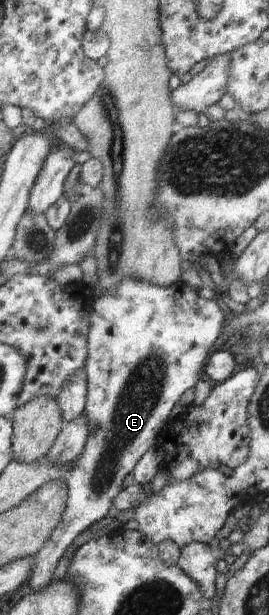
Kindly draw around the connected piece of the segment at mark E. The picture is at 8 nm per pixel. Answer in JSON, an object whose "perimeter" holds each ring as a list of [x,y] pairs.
{"perimeter":[[[126,277],[113,289],[103,292],[99,297],[94,298],[93,304],[89,318],[91,331],[87,336],[87,359],[84,368],[87,380],[87,395],[83,410],[83,416],[87,419],[91,429],[87,436],[84,450],[81,452],[81,455],[72,462],[70,473],[65,481],[67,484],[67,503],[61,521],[52,531],[50,538],[46,540],[44,546],[37,552],[36,556],[34,556],[36,559],[36,566],[33,568],[30,580],[28,581],[32,593],[35,591],[42,591],[51,582],[58,560],[62,558],[62,554],[64,554],[66,548],[68,548],[68,546],[74,542],[76,536],[81,532],[84,532],[88,526],[98,522],[98,520],[103,519],[104,516],[106,516],[110,507],[113,506],[113,500],[123,489],[122,482],[124,482],[124,478],[134,470],[135,464],[138,464],[138,461],[144,456],[144,454],[146,454],[146,452],[148,452],[148,450],[150,450],[150,448],[157,446],[156,438],[158,437],[160,430],[162,430],[169,421],[168,417],[170,416],[170,412],[172,412],[172,408],[174,408],[174,404],[181,400],[181,396],[188,389],[194,389],[200,378],[205,377],[204,372],[207,358],[213,352],[212,346],[214,346],[214,343],[223,336],[226,322],[224,320],[224,315],[222,315],[222,310],[216,303],[215,299],[208,300],[200,298],[194,287],[190,287],[181,281],[167,287],[161,287],[152,284],[151,282],[143,281],[142,279]]]}

